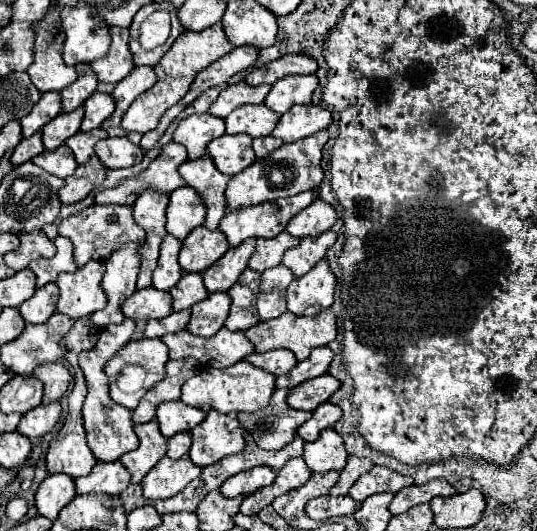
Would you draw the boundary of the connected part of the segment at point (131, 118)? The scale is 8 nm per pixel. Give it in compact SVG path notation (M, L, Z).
M217 23L217 31L215 29L205 29L205 31L199 31L199 33L193 33L193 31L185 31L173 45L171 49L167 51L167 55L159 61L155 69L155 75L157 75L157 83L155 87L151 87L151 91L145 91L129 109L127 113L123 115L123 129L125 131L139 131L139 133L147 133L151 129L155 129L159 125L159 119L161 115L173 107L177 101L181 101L185 97L185 93L189 91L189 85L191 81L195 79L195 75L211 65L213 61L221 59L223 55L227 55L229 51L233 49L233 45L227 41L225 33L223 33L223 27L221 23Z

